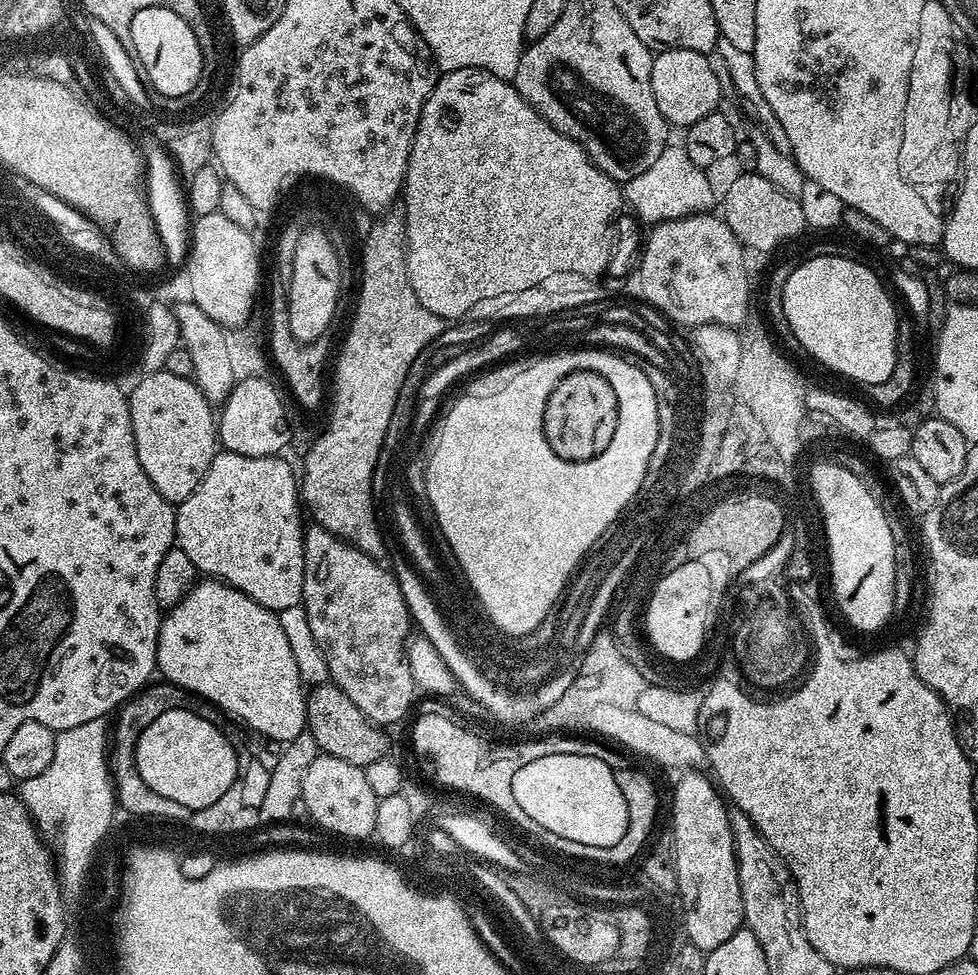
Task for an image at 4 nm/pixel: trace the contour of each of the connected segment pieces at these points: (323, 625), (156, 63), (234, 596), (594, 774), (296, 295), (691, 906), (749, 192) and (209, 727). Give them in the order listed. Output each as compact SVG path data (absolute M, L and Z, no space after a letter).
M313 523L307 529L304 537L304 598L302 605L306 612L306 618L309 619L310 631L314 636L314 642L318 644L324 655L331 683L336 684L343 692L346 692L350 700L354 702L354 706L358 706L358 710L361 710L362 714L366 714L372 724L380 728L386 728L386 725L398 723L407 714L414 694L416 695L416 687L413 682L413 675L410 674L408 669L408 661L405 654L407 642L412 632L409 608L406 606L402 592L396 584L395 575L389 569L387 572L386 569L380 567L384 566L381 566L366 553L358 551L352 545L345 544L342 540L337 540L320 524Z
M167 6L138 10L138 14L134 14L134 22L130 22L130 35L146 69L146 84L151 91L178 98L198 86L204 66L198 38L194 38L194 30L190 30L174 10Z
M211 578L201 579L186 594L186 598L182 598L182 602L178 602L173 608L167 609L163 613L160 621L160 633L158 634L158 650L156 651L156 666L161 676L167 683L175 684L183 688L185 692L199 697L203 701L216 706L221 713L229 712L232 716L237 716L244 724L249 724L256 732L261 732L264 736L269 736L272 740L282 740L281 742L289 742L294 738L298 738L300 734L306 731L308 723L308 705L306 703L306 688L301 683L298 665L294 660L294 653L290 648L289 639L279 624L277 613L272 612L266 606L262 606L258 602L254 602L254 598L250 598L246 594L242 594L242 590L238 590L234 586L224 583L223 580L214 580Z
M551 754L544 760L536 760L536 764L522 766L520 776L515 777L516 800L520 800L520 804L524 804L524 808L528 808L528 812L532 812L532 816L536 816L536 820L540 820L540 824L548 824L548 828L552 828L552 832L560 832L560 836L572 836L572 840L584 844L613 844L616 836L624 833L625 803L620 799L620 792L616 792L616 784L612 784L612 776L608 776L608 768L604 768L604 764L600 764L600 760L584 760L575 754Z
M307 230L301 234L290 269L292 285L287 285L290 331L301 344L309 345L329 330L336 316L336 303L340 300L340 281L338 256L328 240L327 231Z
M688 770L683 773L684 776L676 784L676 789L672 792L672 830L670 829L670 837L673 840L673 850L676 852L677 866L677 886L684 893L682 897L684 911L684 928L688 940L698 946L698 950L702 950L706 954L712 952L718 946L722 946L722 942L726 942L726 938L730 938L730 934L734 934L744 924L744 911L742 910L742 890L738 886L738 866L736 865L736 851L734 850L734 838L732 837L732 827L728 821L730 811L729 805L726 803L725 797L722 795L721 789L707 775L703 776L703 771Z
M743 172L722 197L720 206L724 208L722 218L730 226L731 232L738 237L743 247L750 250L752 248L760 252L768 252L796 237L807 227L799 199L795 196L786 195L784 191L778 190L772 182L767 182L766 178L762 178L755 172Z
M190 709L166 710L136 740L136 769L142 782L154 794L162 794L187 810L213 805L240 774L237 745L224 737L220 727Z

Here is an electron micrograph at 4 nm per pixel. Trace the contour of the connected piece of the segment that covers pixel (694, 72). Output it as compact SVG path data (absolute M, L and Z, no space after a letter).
M665 48L657 51L652 58L652 89L654 102L658 102L658 110L664 115L669 125L687 130L698 118L706 118L706 114L717 111L721 107L722 89L714 70L710 70L710 62L703 52L686 50L685 48Z

